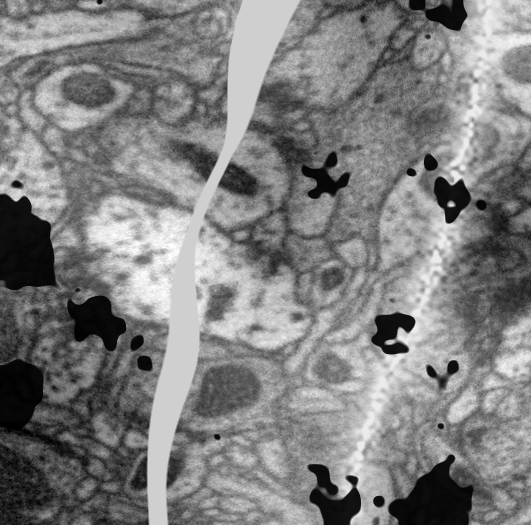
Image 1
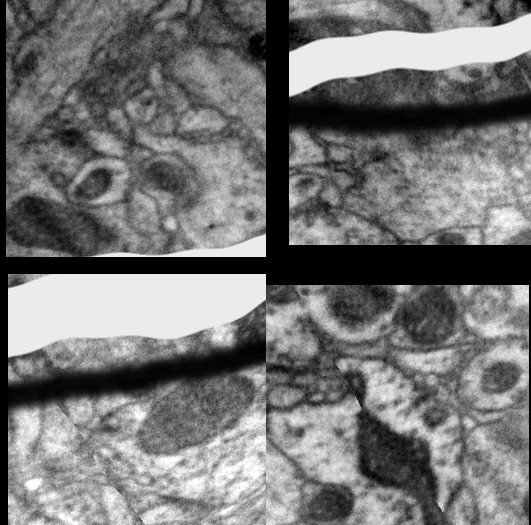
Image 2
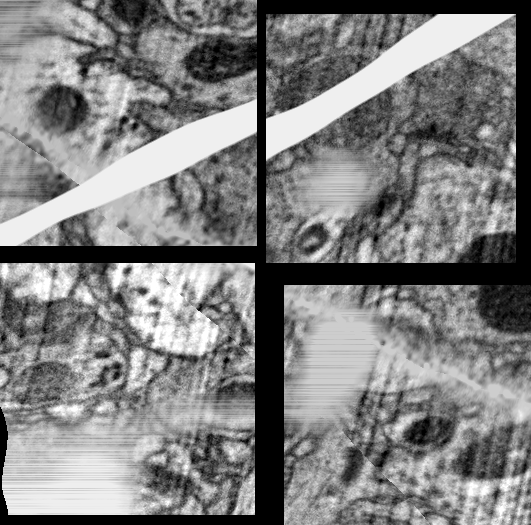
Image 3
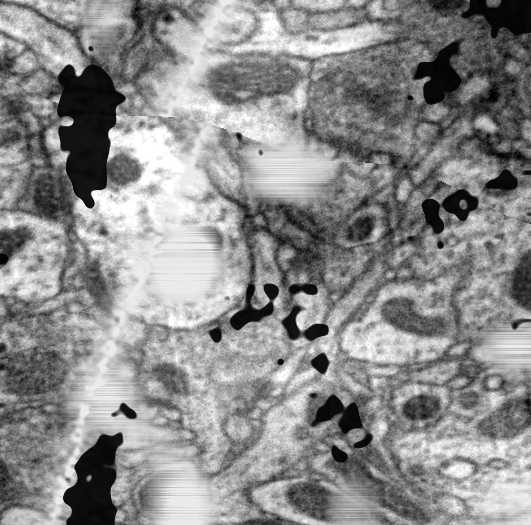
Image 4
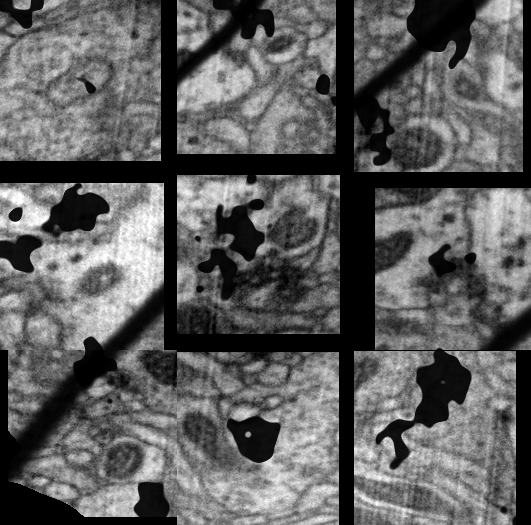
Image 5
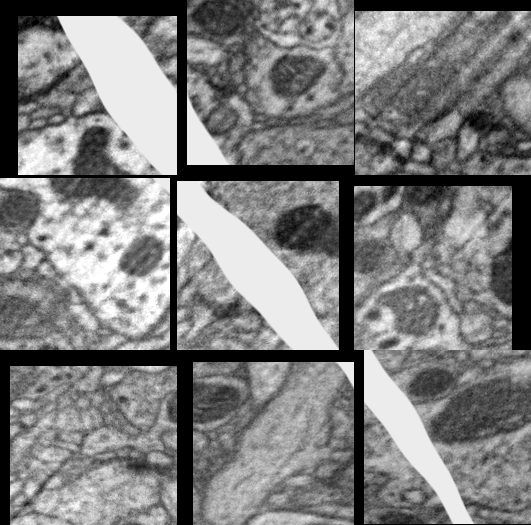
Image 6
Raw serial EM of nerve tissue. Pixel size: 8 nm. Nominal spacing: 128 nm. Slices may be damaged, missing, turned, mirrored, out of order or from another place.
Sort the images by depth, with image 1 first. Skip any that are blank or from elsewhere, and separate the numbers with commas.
1, 5, 4, 3, 6, 2

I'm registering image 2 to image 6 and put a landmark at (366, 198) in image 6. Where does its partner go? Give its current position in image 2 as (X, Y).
(87, 190)

